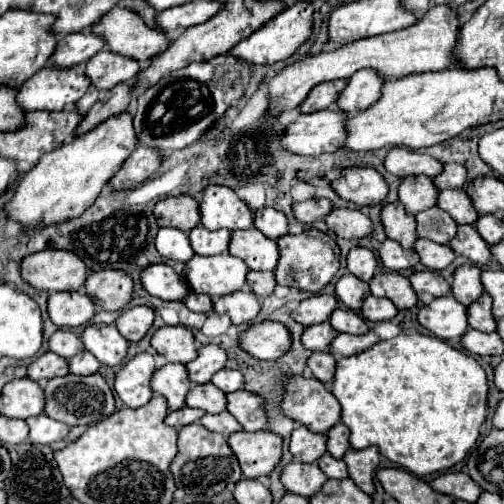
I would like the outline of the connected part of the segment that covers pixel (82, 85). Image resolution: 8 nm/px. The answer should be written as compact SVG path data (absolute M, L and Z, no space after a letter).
M45 66L17 90L17 104L23 112L65 110L71 108L89 88L89 78L75 72L75 68L57 70Z

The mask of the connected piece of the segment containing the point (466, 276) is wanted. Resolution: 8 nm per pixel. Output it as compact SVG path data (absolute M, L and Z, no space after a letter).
M463 264L463 266L459 266L457 272L455 272L455 280L453 280L453 296L461 304L469 306L481 294L483 294L481 268L477 268L475 264Z

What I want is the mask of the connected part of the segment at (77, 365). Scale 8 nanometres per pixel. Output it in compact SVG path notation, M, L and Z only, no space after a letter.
M85 350L85 352L81 352L81 354L77 354L75 358L69 360L69 368L71 368L73 374L91 376L91 374L95 374L101 368L101 364L99 364L99 360L91 352Z

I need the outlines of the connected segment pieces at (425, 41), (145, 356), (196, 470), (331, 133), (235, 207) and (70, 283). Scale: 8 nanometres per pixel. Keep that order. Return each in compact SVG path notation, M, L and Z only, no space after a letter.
M433 6L409 28L363 38L363 40L351 42L349 46L341 46L329 52L319 52L303 60L297 60L285 66L273 78L263 80L263 86L267 86L269 90L269 110L267 112L271 116L279 116L291 108L297 108L305 100L305 96L311 92L313 86L327 82L327 80L337 80L337 78L347 80L351 74L363 68L373 68L377 76L385 80L403 78L415 72L453 68L451 48L453 48L453 42L457 40L457 30L459 30L459 24L457 24L455 10L451 10L449 6Z
M149 352L137 354L119 370L115 378L115 390L129 408L139 408L153 398L151 378L155 370L155 360Z
M189 424L179 430L179 452L171 464L171 472L177 488L187 494L217 494L227 488L227 484L237 484L241 480L241 468L227 444L223 434L211 432L201 424Z
M327 108L317 114L301 114L281 136L281 148L299 156L319 156L335 152L345 140L345 122L337 110Z
M207 186L203 190L201 206L201 224L209 230L239 230L253 226L251 208L227 186Z
M51 248L23 258L21 276L45 292L81 290L87 280L87 266L75 252Z

